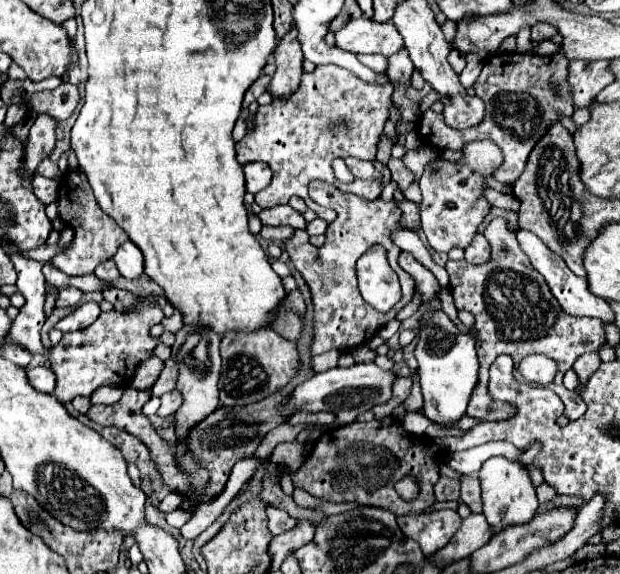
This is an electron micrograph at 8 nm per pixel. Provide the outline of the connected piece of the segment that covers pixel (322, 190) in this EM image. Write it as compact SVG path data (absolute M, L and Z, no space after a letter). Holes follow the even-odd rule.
M314 180L308 186L308 194L316 196L316 204L338 212L338 218L326 230L324 246L320 246L320 248L312 246L308 242L308 234L304 230L296 230L296 234L286 242L290 262L304 276L304 280L312 292L314 344L310 350L312 350L312 354L324 354L328 350L350 352L352 348L366 344L378 332L378 328L384 322L392 320L396 316L396 312L400 308L404 308L414 296L412 276L398 266L400 248L390 240L390 234L394 230L398 230L398 222L400 222L402 212L394 200L390 200L390 202L384 202L382 198L364 200L356 194L340 192L336 186L332 186L328 182L320 182L320 180ZM380 242L386 248L388 264L398 274L400 286L402 286L400 302L396 302L396 306L388 312L378 312L370 304L366 304L360 290L358 290L358 280L356 280L356 260L362 254L366 254L374 244L380 244Z

